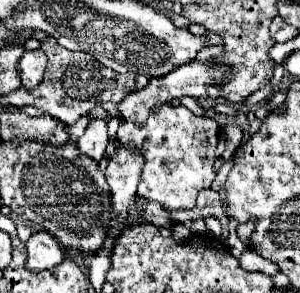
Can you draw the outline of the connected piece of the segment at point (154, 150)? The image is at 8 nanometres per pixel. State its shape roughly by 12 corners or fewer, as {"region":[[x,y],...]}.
{"region":[[156,106],[116,138],[144,156],[138,196],[190,210],[212,186],[220,126]]}

